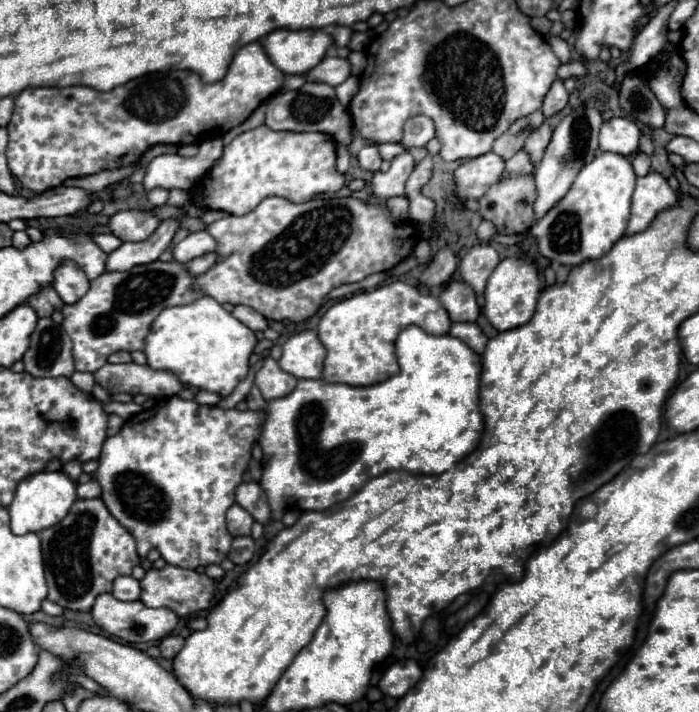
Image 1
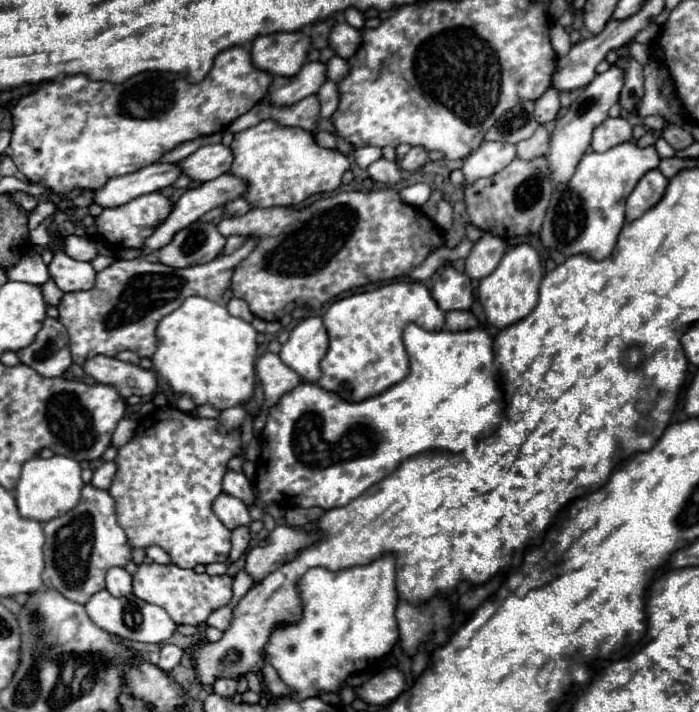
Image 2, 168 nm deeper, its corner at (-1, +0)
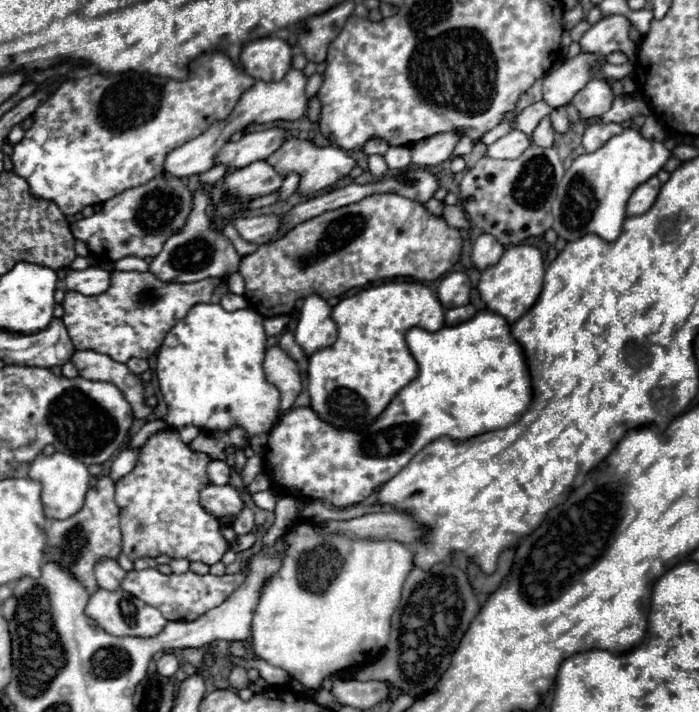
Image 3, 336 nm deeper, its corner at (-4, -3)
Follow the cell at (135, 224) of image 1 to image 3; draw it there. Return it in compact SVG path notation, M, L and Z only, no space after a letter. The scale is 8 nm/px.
M156 176L142 186L124 190L122 194L110 198L90 218L76 220L72 224L72 234L74 238L86 242L90 254L102 260L116 262L126 256L154 258L156 254L160 254L164 242L184 226L190 210L192 194L186 188L184 180Z

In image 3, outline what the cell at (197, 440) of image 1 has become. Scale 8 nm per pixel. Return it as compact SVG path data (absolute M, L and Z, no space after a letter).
M166 428L148 438L148 442L138 448L138 462L134 470L116 482L116 504L120 506L120 530L122 530L122 552L130 558L156 558L166 554L170 558L186 558L190 562L204 562L208 566L222 560L224 552L230 550L228 540L222 536L222 524L204 512L200 506L200 488L210 484L208 464L210 458L204 452L192 450L178 434L176 428Z

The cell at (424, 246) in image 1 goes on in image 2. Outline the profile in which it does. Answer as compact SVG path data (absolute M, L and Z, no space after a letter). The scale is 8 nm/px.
M451 263L445 264L445 271L433 285L433 297L437 305L443 311L453 311L453 309L471 309L473 303L473 289L471 289L471 279L465 273L459 273L453 269Z

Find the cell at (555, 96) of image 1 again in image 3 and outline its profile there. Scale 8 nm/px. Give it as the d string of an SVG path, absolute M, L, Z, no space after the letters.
M540 100L540 102L536 102L536 104L532 104L532 106L524 108L524 110L520 110L516 114L516 118L514 118L514 124L524 134L530 134L540 124L540 120L544 116L550 116L550 112L552 112L552 108L548 108L548 104L544 104L544 100Z

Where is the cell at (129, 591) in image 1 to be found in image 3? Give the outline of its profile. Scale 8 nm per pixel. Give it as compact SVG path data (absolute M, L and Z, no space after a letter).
M102 560L96 564L96 580L100 588L106 590L118 590L120 580L124 580L126 572L118 566L116 560Z

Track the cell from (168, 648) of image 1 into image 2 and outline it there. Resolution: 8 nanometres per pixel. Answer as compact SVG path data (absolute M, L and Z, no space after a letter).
M165 645L165 647L161 649L161 661L159 661L157 667L159 667L161 671L169 673L175 665L179 665L181 655L183 655L183 649L181 649L181 647L177 647L177 645Z

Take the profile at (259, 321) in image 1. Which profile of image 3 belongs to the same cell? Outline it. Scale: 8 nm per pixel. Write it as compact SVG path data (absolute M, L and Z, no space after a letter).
M226 294L226 296L220 300L220 306L222 306L224 310L230 310L230 312L234 312L234 310L244 310L244 308L248 308L248 300L246 300L244 296Z

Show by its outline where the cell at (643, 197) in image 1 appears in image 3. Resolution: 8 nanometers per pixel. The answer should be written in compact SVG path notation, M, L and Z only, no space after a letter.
M652 176L650 180L646 180L644 184L640 184L634 194L628 200L628 208L626 208L626 216L640 216L644 212L648 212L648 208L654 204L658 192L660 192L660 180L656 176Z

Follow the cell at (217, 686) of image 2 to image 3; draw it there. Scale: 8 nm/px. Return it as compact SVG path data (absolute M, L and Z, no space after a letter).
M234 666L234 668L232 668L232 672L230 672L230 676L228 676L228 682L230 682L230 686L234 686L236 690L242 690L242 688L248 688L248 686L250 686L250 680L248 680L248 676L246 676L246 670L240 668L240 666Z

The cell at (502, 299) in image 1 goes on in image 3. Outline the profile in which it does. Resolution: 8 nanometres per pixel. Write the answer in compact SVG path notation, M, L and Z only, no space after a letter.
M520 244L506 248L502 260L496 266L486 268L482 272L478 292L490 312L500 314L508 324L514 324L536 302L542 288L542 280L544 280L544 260L540 250L530 244Z

